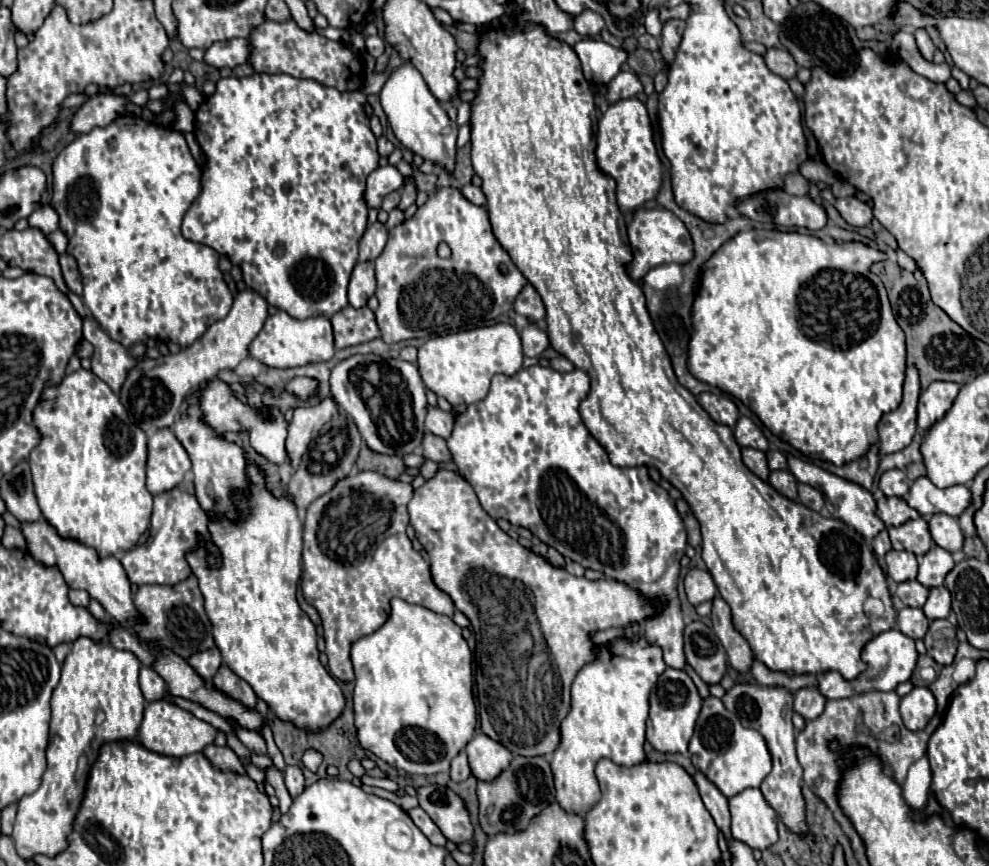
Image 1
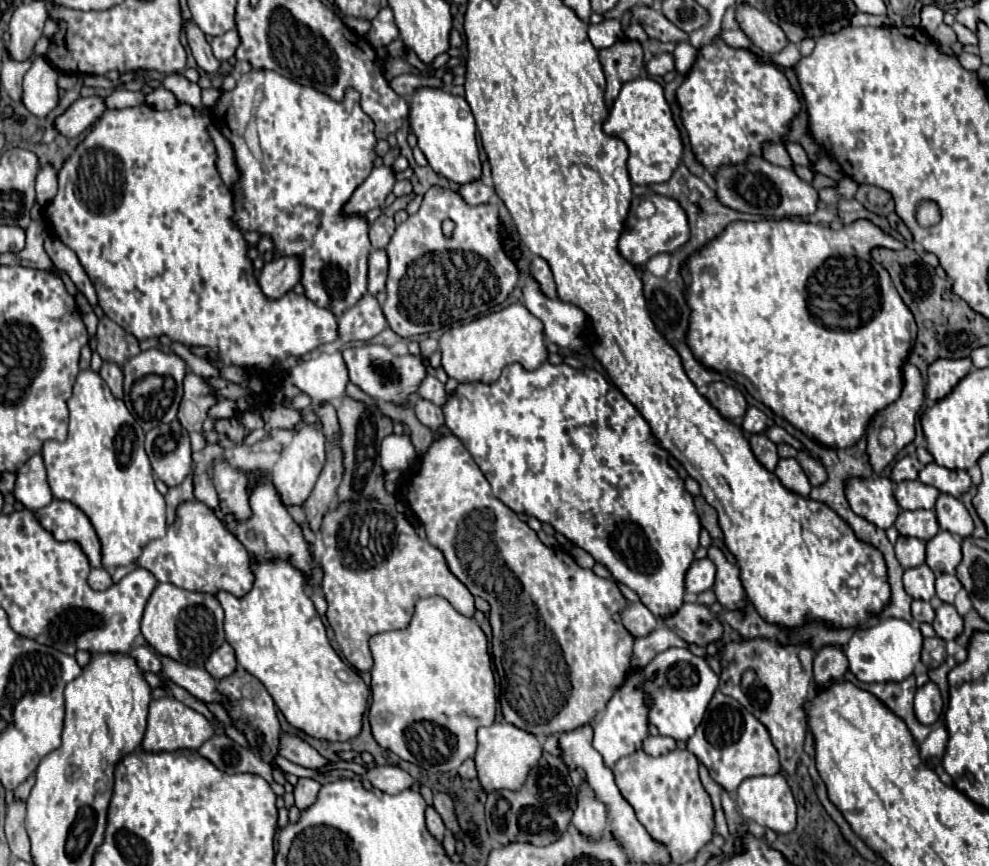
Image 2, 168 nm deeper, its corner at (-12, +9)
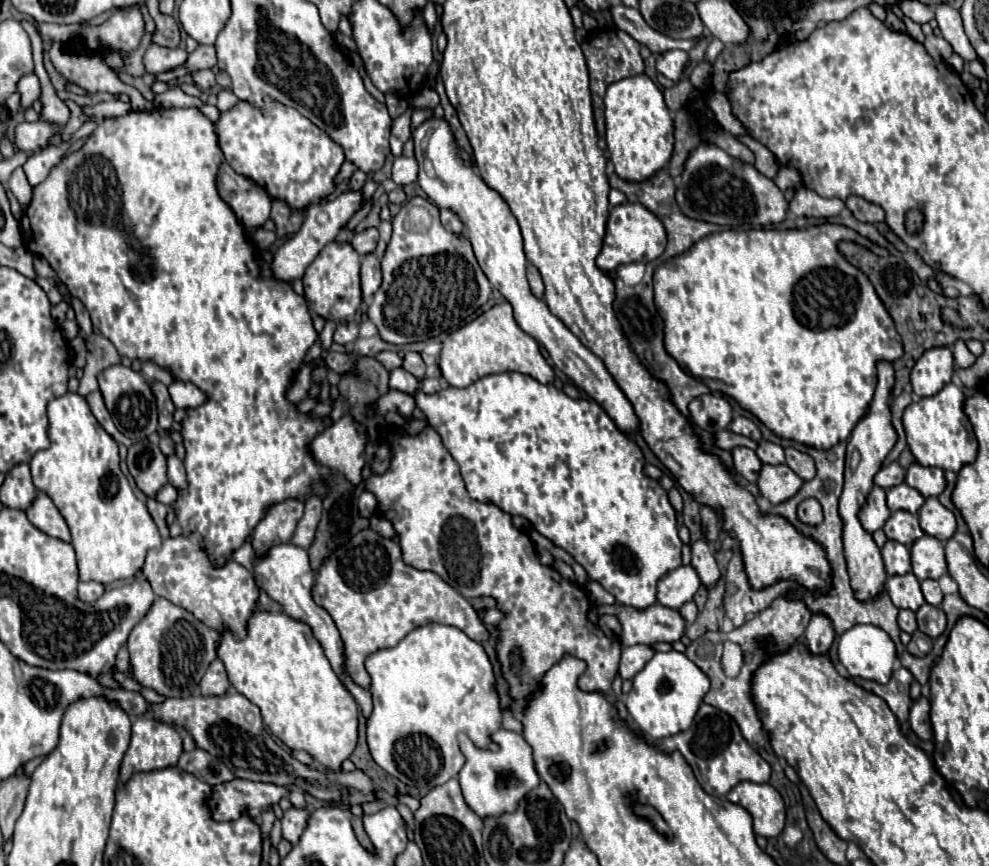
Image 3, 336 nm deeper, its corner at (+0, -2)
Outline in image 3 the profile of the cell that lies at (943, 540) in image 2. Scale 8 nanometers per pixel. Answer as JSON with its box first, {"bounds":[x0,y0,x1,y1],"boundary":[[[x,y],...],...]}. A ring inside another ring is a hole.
{"bounds":[911,536,947,580],"boundary":[[[923,536],[911,548],[911,564],[913,574],[919,580],[939,580],[947,574],[947,558],[943,544],[933,536]]]}

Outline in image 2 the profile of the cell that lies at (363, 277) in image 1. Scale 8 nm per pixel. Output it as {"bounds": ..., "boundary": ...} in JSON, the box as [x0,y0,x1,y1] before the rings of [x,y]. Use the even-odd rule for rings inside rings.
{"bounds":[369,249,389,295],"boundary":[[[385,249],[371,251],[371,255],[369,255],[369,293],[371,295],[385,291],[387,265],[389,265],[389,259],[387,259]]]}

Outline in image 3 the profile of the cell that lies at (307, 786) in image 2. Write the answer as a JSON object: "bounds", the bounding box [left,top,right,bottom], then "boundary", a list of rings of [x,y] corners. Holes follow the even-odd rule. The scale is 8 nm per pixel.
{"bounds":[281,806,309,844],"boundary":[[[291,806],[289,810],[285,810],[283,818],[281,818],[283,838],[287,838],[291,844],[295,844],[299,840],[299,836],[303,834],[305,826],[307,826],[307,818],[309,818],[309,810],[307,808]]]}

